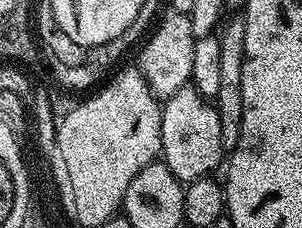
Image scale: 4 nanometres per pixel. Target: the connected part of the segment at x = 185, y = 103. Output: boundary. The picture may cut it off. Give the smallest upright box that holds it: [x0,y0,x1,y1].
[161,86,224,182]

